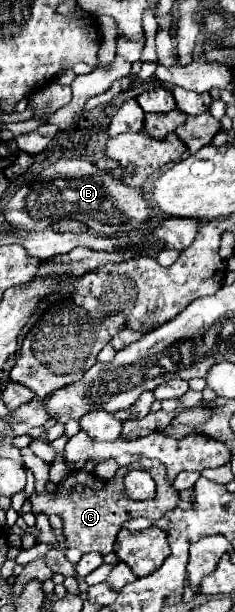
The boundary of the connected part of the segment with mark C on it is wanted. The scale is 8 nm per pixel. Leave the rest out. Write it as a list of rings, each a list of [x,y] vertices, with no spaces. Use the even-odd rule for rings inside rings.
[[[150,458],[134,462],[134,467],[131,465],[118,468],[114,478],[110,478],[110,480],[100,480],[92,472],[72,468],[68,472],[68,476],[60,484],[56,484],[54,492],[44,490],[44,492],[34,492],[30,496],[32,514],[46,514],[46,516],[56,514],[64,520],[64,538],[66,538],[64,544],[66,544],[66,548],[78,548],[80,552],[100,552],[102,556],[112,552],[116,534],[120,532],[124,522],[134,520],[138,516],[158,520],[166,512],[176,508],[178,500],[180,500],[178,490],[168,480],[164,464],[160,464],[160,460],[150,460]],[[129,468],[130,470],[132,468],[142,468],[146,472],[150,472],[150,476],[156,482],[156,498],[152,498],[148,502],[132,502],[124,494],[122,481]]]

